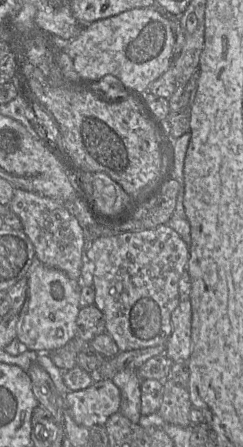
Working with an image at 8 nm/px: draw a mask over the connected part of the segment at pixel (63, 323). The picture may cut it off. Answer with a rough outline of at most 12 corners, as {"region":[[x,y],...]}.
{"region":[[37,257],[17,339],[50,353],[77,337],[85,286]]}

